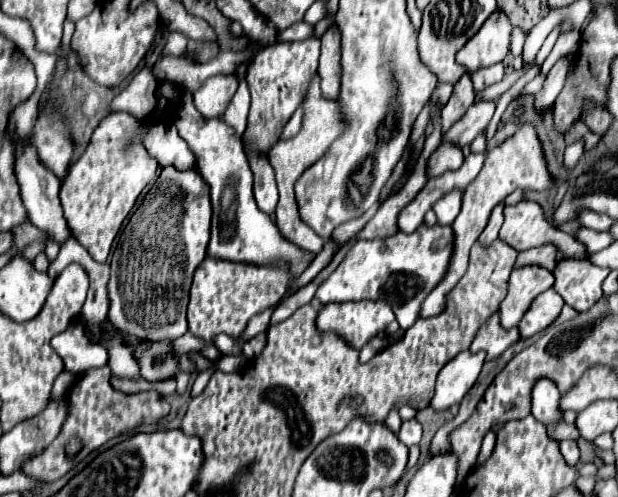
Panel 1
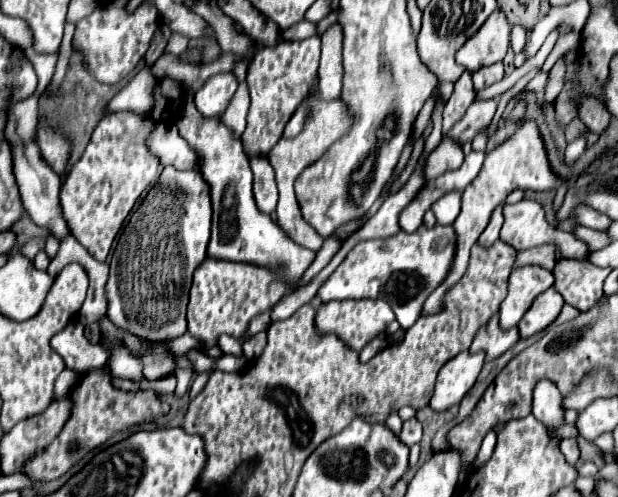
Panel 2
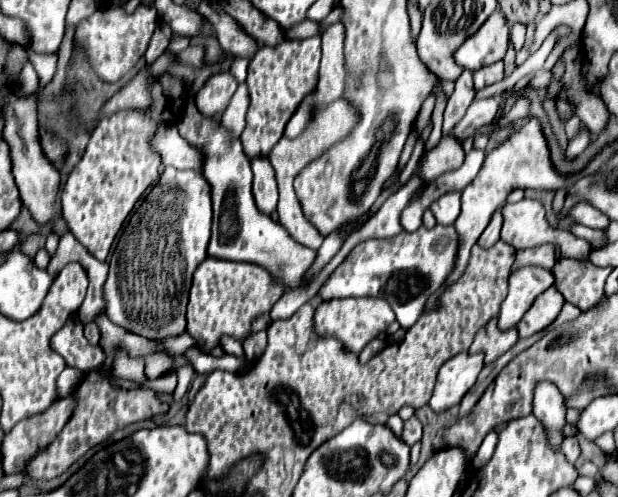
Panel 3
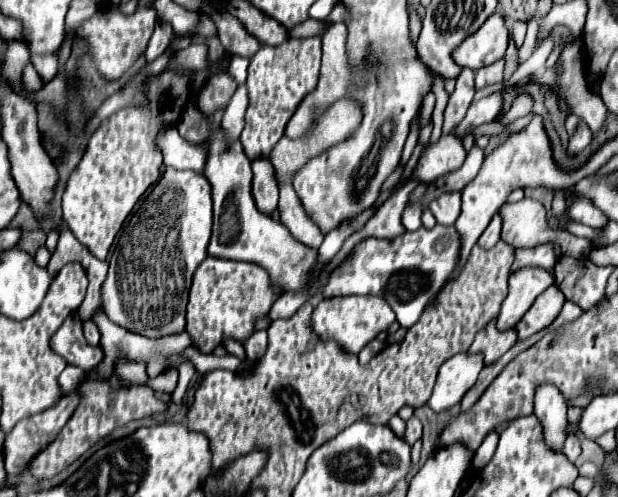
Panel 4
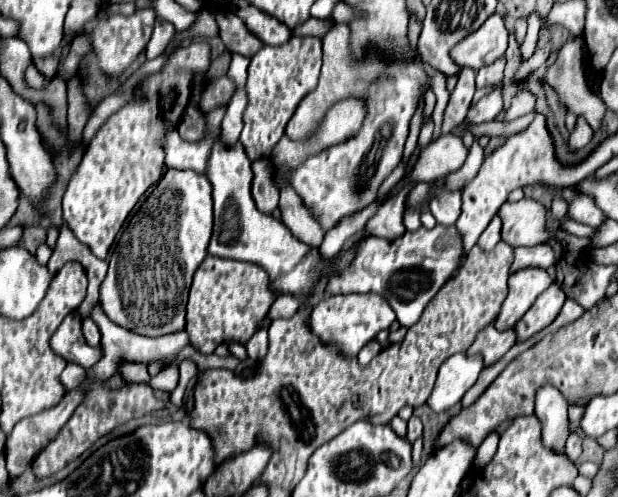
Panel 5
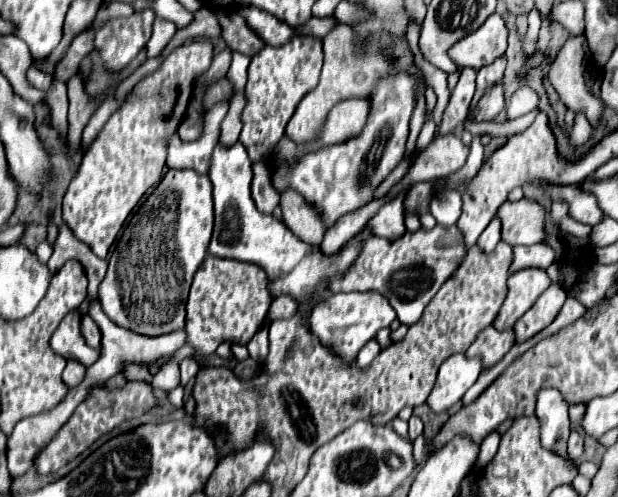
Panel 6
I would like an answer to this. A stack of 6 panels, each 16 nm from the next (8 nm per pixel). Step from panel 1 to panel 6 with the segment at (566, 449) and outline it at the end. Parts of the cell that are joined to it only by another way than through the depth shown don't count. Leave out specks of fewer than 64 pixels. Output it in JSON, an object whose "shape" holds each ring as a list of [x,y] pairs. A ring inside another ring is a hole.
{"shape":[[[572,432],[570,438],[568,438],[568,454],[570,454],[570,460],[572,460],[572,462],[576,462],[576,460],[582,456],[582,452],[584,452],[582,440],[584,440],[584,438],[582,438],[578,432]]]}

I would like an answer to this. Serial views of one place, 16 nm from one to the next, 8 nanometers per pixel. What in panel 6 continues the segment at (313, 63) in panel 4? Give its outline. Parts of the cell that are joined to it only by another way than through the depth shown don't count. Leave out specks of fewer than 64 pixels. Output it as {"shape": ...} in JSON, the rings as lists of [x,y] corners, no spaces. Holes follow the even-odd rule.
{"shape":[[[296,36],[284,46],[264,46],[248,68],[246,98],[248,104],[242,112],[242,132],[240,142],[248,150],[252,162],[264,160],[272,154],[278,140],[284,136],[284,128],[292,118],[298,102],[318,84],[322,68],[322,40],[314,36]]]}

